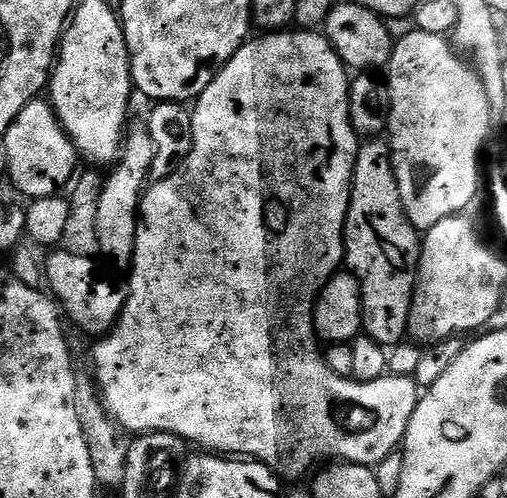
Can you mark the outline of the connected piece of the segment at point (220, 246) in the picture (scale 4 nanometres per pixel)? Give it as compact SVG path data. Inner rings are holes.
M276 30L261 36L264 36L261 40L252 38L244 43L234 58L224 64L214 82L210 82L204 93L196 97L192 108L194 146L183 168L161 179L164 180L161 184L153 183L147 189L142 200L142 233L134 252L136 262L132 266L132 281L129 279L126 284L128 300L124 304L124 313L111 332L95 341L92 364L96 367L94 383L100 399L104 401L104 408L125 433L169 432L181 441L193 440L204 447L201 449L216 454L258 460L288 481L300 480L304 475L307 477L325 462L369 466L381 464L391 452L403 445L410 418L422 392L411 376L385 374L372 381L345 378L334 374L324 360L316 323L312 321L312 311L316 309L316 300L324 289L324 283L336 275L346 260L344 224L348 220L348 207L352 201L356 157L362 147L356 127L352 124L348 101L350 72L340 61L327 35L319 31Z

